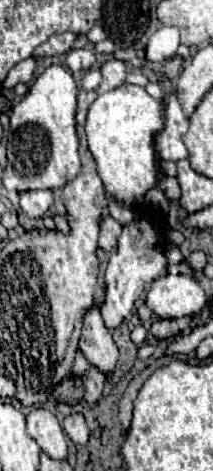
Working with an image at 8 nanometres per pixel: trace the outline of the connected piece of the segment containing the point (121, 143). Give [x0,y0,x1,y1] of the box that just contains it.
[85,84,163,210]

